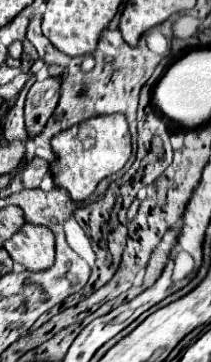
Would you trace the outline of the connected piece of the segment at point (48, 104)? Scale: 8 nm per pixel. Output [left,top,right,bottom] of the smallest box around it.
[26,77,60,137]

